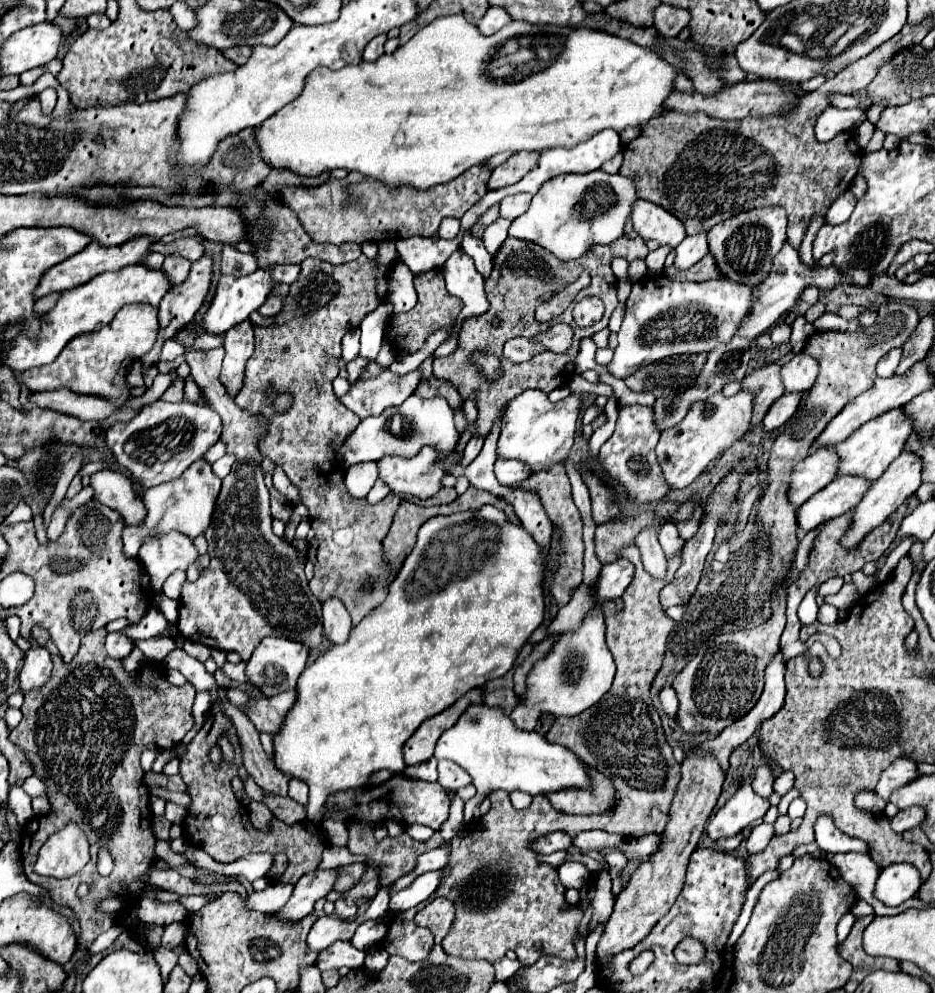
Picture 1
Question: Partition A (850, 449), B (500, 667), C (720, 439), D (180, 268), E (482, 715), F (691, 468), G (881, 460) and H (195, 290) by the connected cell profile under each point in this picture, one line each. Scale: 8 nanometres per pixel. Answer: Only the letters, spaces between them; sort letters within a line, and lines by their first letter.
A G
B
C F
D
E
H

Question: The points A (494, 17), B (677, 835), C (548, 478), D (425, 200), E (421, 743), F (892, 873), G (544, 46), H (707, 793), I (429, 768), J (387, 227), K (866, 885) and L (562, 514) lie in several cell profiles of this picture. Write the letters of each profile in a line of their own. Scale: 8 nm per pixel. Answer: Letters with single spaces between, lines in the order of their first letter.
A
B H
C L
D J
E
F
G
I
K

